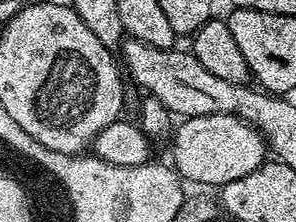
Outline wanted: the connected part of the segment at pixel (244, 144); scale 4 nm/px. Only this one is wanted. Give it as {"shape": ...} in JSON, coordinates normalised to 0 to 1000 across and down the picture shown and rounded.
{"shape":[[[682,518],[679,527],[639,527],[611,541],[605,559],[591,568],[588,613],[591,608],[595,622],[588,622],[581,635],[581,707],[595,725],[581,725],[588,730],[595,775],[601,775],[618,811],[635,824],[642,824],[642,815],[666,815],[666,824],[676,833],[730,833],[726,842],[750,842],[791,806],[818,806],[831,788],[845,788],[858,775],[858,766],[895,739],[899,725],[899,707],[892,707],[892,671],[899,689],[899,640],[892,622],[882,617],[868,581],[851,577],[851,568],[838,563],[821,536],[811,527],[794,527],[791,518]]]}

